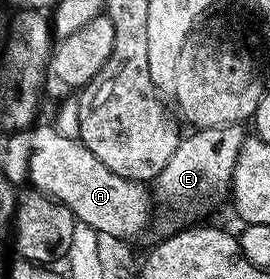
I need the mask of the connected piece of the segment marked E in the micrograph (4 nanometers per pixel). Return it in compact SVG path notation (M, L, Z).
M242 125L205 126L192 129L191 135L180 137L173 160L165 164L163 171L155 177L153 194L163 206L168 206L179 218L203 220L214 206L228 197L231 189L233 168L243 147L245 131Z

